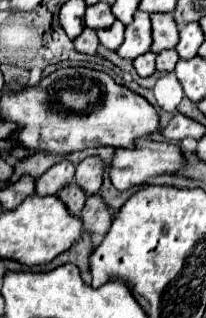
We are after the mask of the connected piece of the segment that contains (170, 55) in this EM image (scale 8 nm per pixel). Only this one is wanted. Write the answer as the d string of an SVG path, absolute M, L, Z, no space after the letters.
M164 50L156 56L156 72L172 72L178 62L176 50Z

